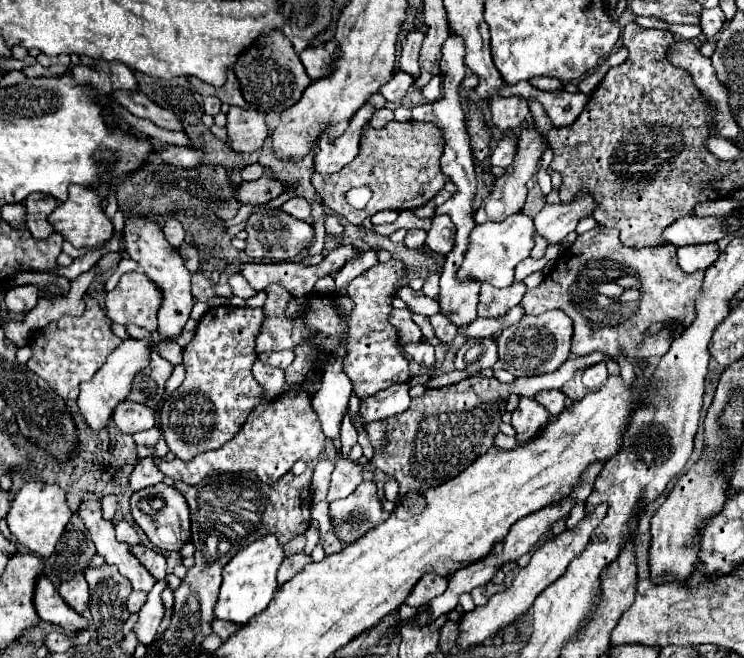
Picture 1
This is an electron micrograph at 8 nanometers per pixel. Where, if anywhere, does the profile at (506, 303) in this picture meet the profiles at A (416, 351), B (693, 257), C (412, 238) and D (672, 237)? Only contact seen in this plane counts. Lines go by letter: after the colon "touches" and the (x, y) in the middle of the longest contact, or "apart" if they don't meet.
A: apart
B: apart
C: apart
D: apart

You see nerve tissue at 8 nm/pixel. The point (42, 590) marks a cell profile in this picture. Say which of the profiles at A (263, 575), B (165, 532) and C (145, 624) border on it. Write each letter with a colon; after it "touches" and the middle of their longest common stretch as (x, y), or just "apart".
A: apart
B: apart
C: apart

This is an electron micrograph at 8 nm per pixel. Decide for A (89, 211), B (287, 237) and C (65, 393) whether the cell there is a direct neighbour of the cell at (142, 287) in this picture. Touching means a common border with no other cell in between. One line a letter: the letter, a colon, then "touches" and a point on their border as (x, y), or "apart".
A: apart
B: apart
C: touches (108, 316)

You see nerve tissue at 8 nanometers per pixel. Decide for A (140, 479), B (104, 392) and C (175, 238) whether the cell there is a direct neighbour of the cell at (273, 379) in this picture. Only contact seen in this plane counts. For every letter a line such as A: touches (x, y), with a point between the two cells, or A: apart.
A: apart
B: apart
C: apart

